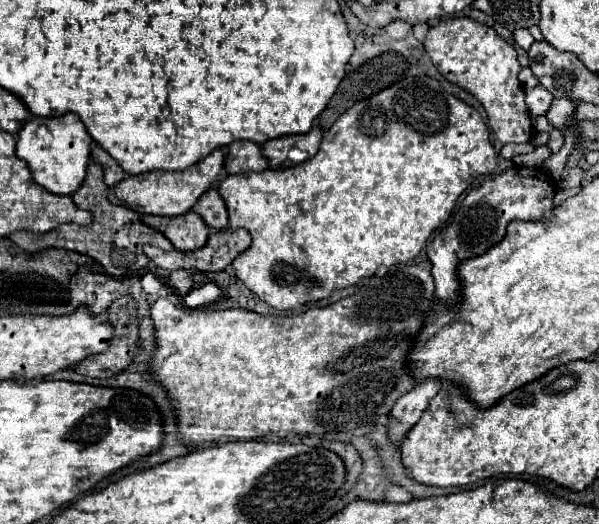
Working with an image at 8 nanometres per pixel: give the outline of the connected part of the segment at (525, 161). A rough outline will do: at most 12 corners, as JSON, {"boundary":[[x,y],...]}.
{"boundary":[[536,147],[512,161],[520,167],[542,167],[550,149]]}

